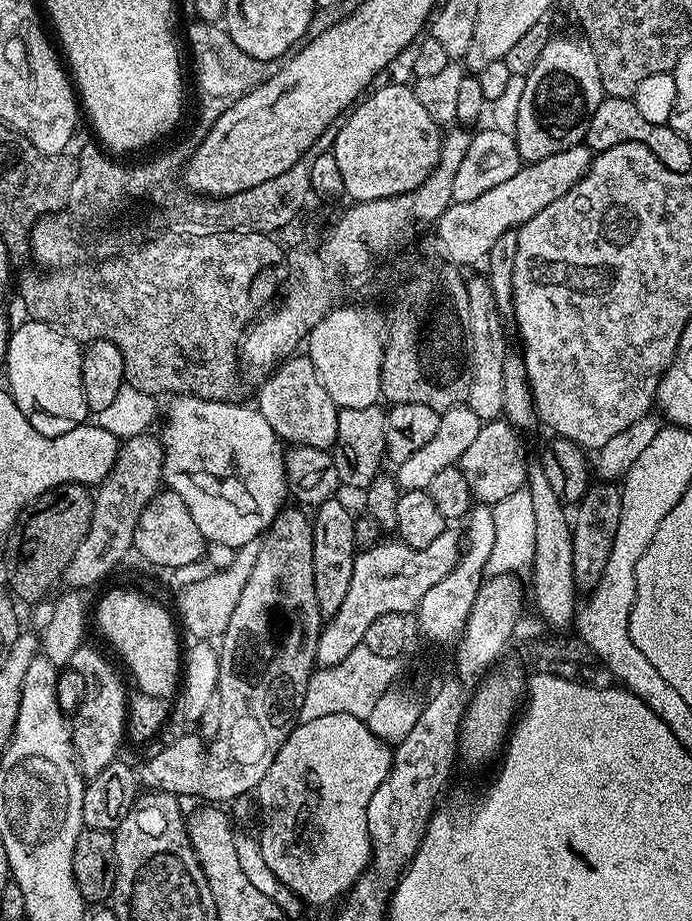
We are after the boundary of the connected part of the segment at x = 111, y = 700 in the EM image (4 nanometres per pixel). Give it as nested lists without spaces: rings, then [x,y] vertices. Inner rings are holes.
[[[88,646],[81,647],[78,653],[78,664],[88,671],[84,680],[84,697],[76,708],[76,717],[71,717],[72,748],[76,752],[76,762],[80,765],[85,777],[91,778],[106,766],[117,763],[116,751],[120,743],[125,743],[124,723],[128,717],[128,698],[126,687],[112,673],[112,664],[104,656],[91,652]]]

